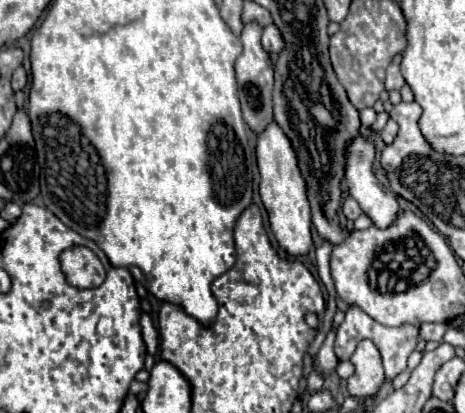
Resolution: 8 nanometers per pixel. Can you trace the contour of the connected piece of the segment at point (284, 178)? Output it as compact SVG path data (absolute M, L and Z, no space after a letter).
M276 122L268 124L268 128L264 128L264 132L258 134L256 156L258 156L260 178L262 178L260 198L268 212L270 228L276 240L292 256L308 254L308 250L312 248L312 236L310 236L312 214L310 214L308 194L304 188L304 178L300 176L300 168L296 164L296 152L292 152L292 142L288 140L288 136L284 136L284 130Z

